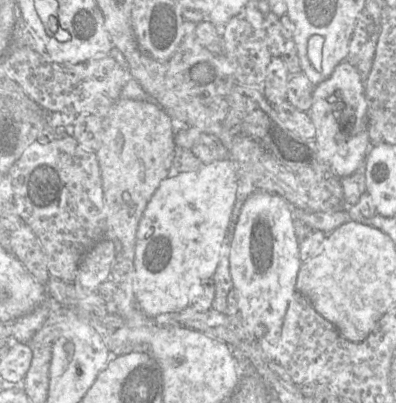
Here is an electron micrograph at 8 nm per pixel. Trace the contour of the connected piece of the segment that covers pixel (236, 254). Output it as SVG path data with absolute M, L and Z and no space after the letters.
M251 193L244 201L236 222L229 261L233 289L238 299L238 314L264 353L278 362L282 325L296 291L297 276L302 265L292 206L274 193Z

